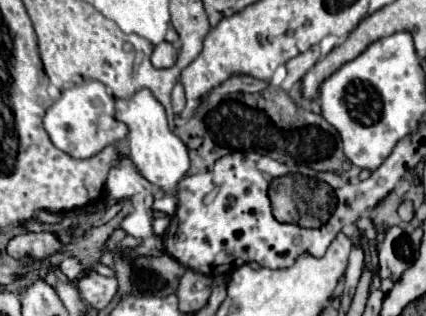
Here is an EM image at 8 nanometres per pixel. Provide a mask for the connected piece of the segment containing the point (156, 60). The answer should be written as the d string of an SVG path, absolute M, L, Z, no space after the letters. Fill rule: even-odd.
M161 42L155 46L151 56L151 64L155 68L171 68L175 62L177 62L177 50L169 42Z

